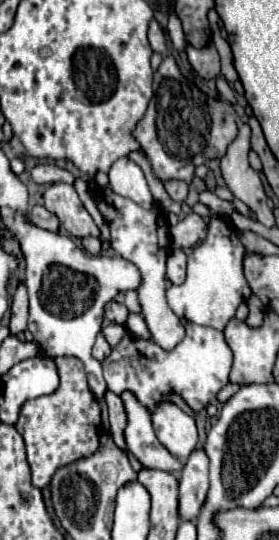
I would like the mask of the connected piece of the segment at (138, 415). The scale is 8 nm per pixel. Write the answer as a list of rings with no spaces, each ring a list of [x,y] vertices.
[[[123,391],[121,399],[129,415],[129,423],[123,431],[123,437],[127,449],[135,455],[135,459],[149,469],[163,469],[163,471],[183,469],[183,461],[173,457],[155,437],[149,409],[141,405],[131,391]]]

